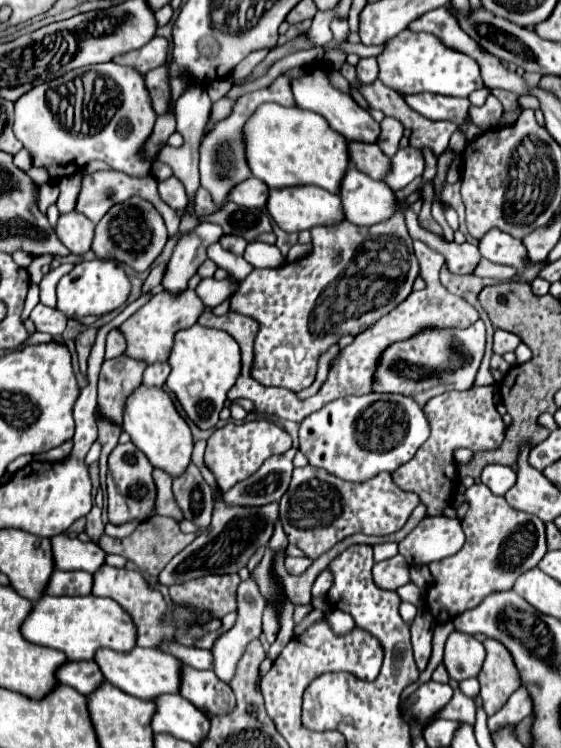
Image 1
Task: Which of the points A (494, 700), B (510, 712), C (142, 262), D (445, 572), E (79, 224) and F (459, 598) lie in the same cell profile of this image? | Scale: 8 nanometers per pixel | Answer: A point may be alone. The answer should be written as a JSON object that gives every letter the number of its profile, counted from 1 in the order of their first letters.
{"A":1,"B":2,"C":3,"D":4,"E":5,"F":4}

